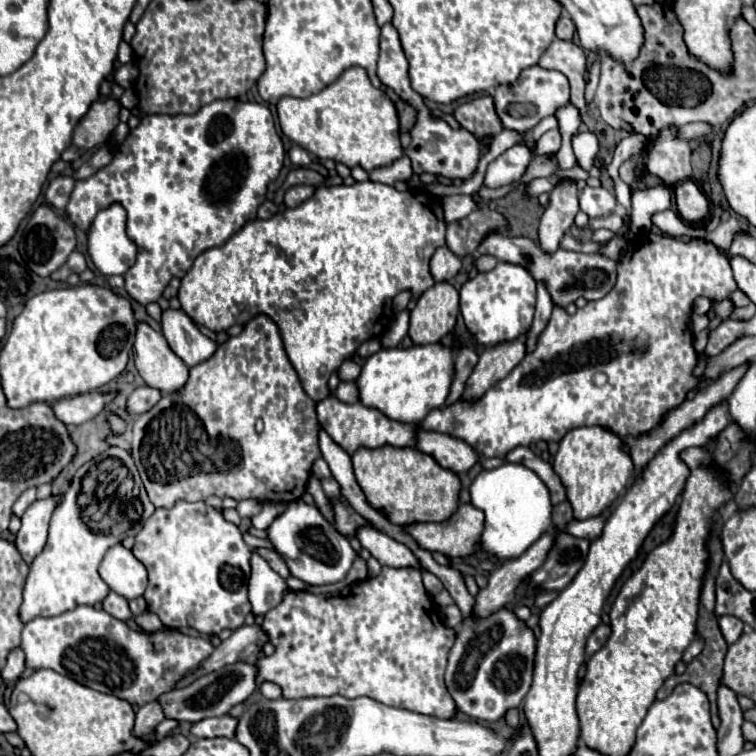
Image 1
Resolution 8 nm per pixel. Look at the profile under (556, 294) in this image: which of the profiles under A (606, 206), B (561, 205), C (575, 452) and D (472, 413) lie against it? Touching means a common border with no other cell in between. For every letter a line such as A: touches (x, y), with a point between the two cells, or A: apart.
A: apart
B: touches (545, 250)
C: apart
D: touches (610, 289)

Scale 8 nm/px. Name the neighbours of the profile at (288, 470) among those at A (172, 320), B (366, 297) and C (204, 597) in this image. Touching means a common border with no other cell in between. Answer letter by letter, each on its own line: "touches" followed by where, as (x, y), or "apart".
A: touches (207, 358)
B: touches (284, 350)
C: touches (179, 500)

